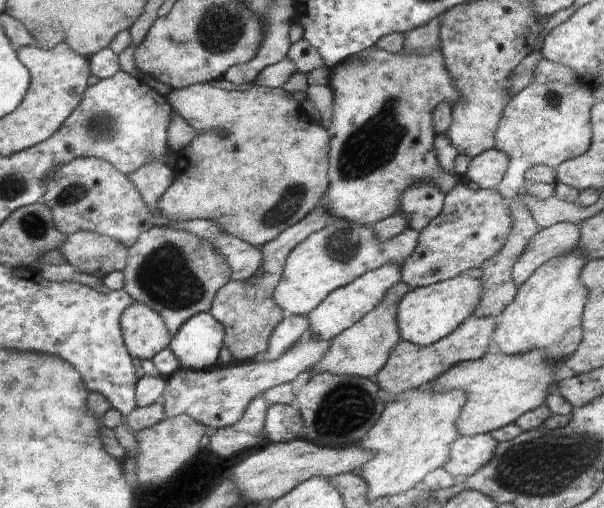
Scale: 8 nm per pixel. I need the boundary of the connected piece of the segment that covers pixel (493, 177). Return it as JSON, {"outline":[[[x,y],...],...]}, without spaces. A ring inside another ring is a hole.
{"outline":[[[490,149],[472,157],[466,175],[468,182],[475,182],[480,188],[496,189],[509,169],[510,158],[500,150]]]}

